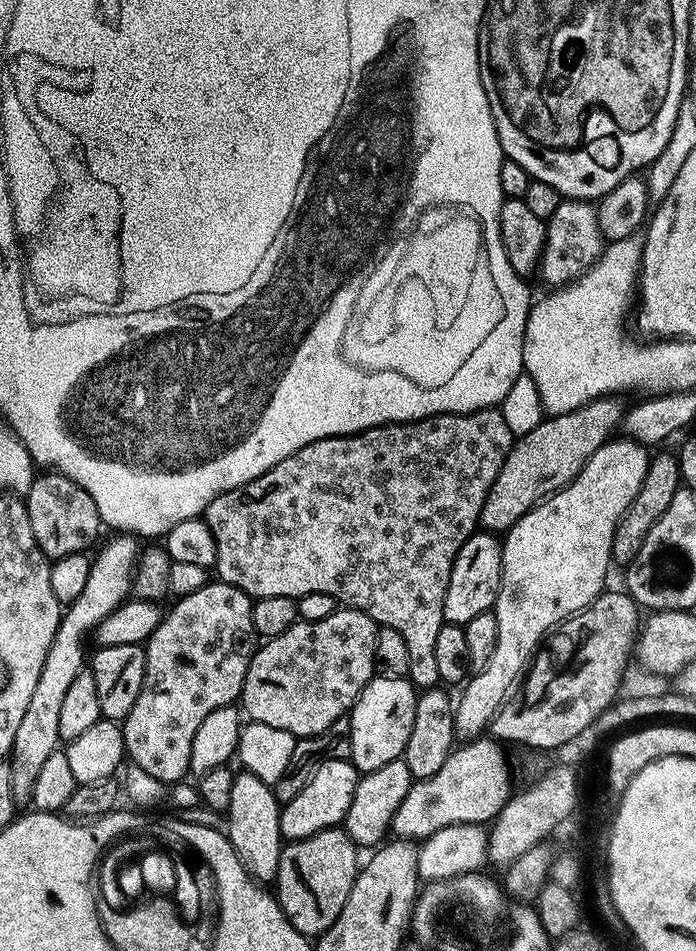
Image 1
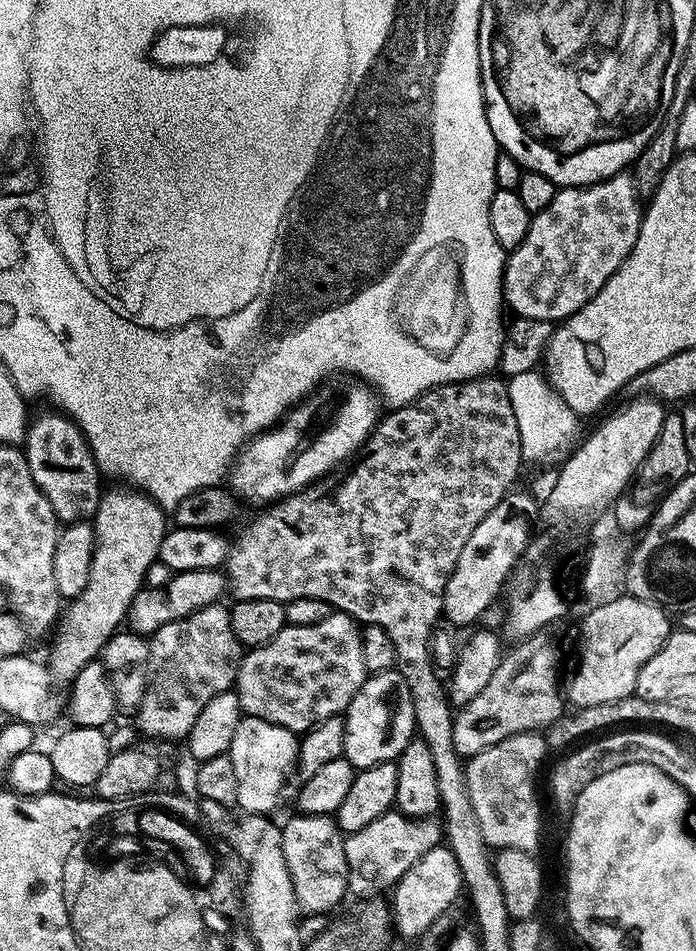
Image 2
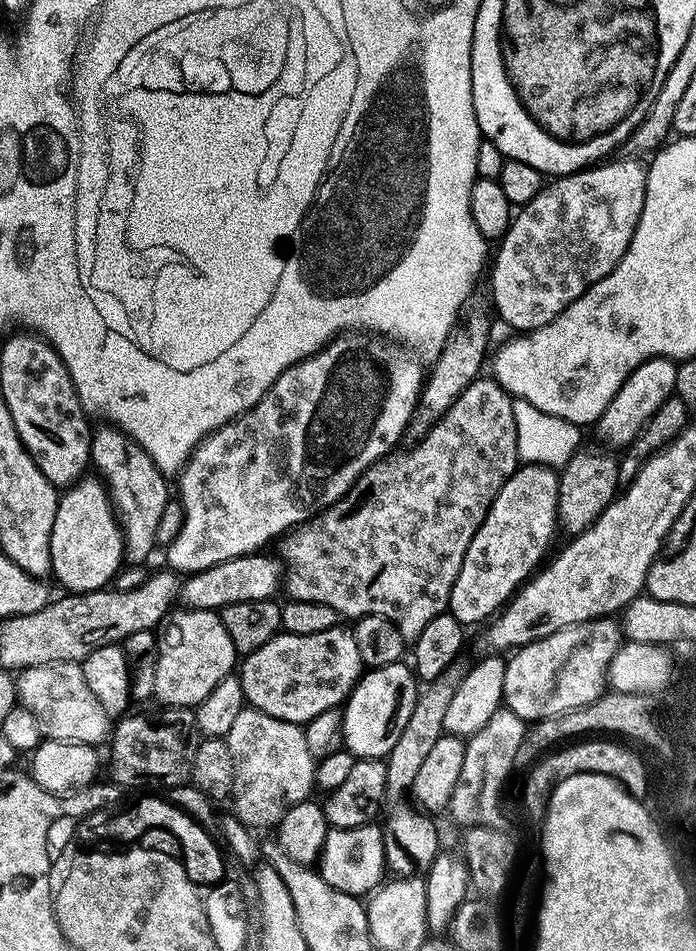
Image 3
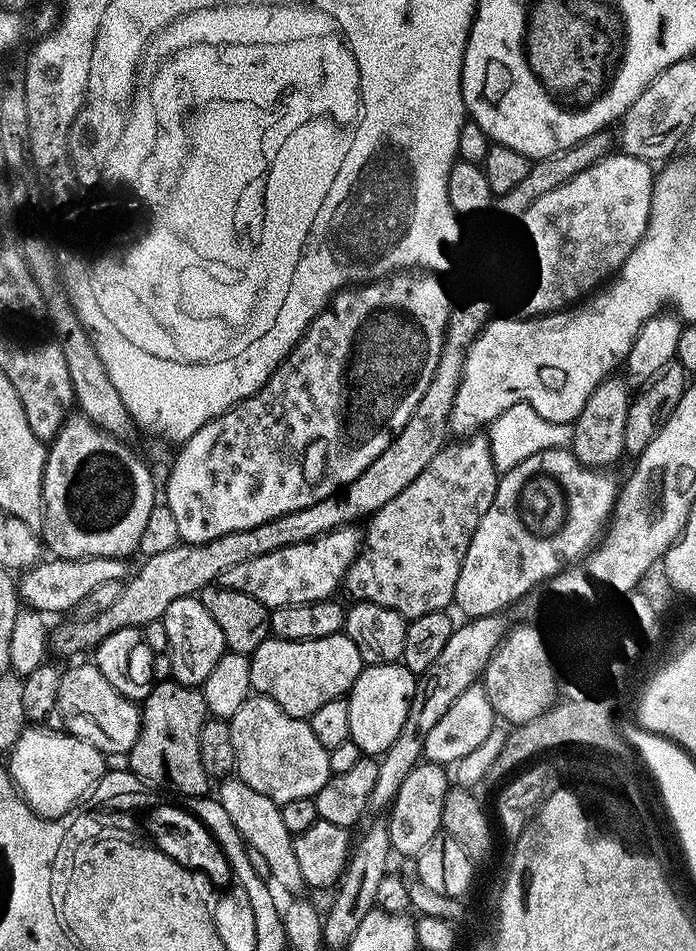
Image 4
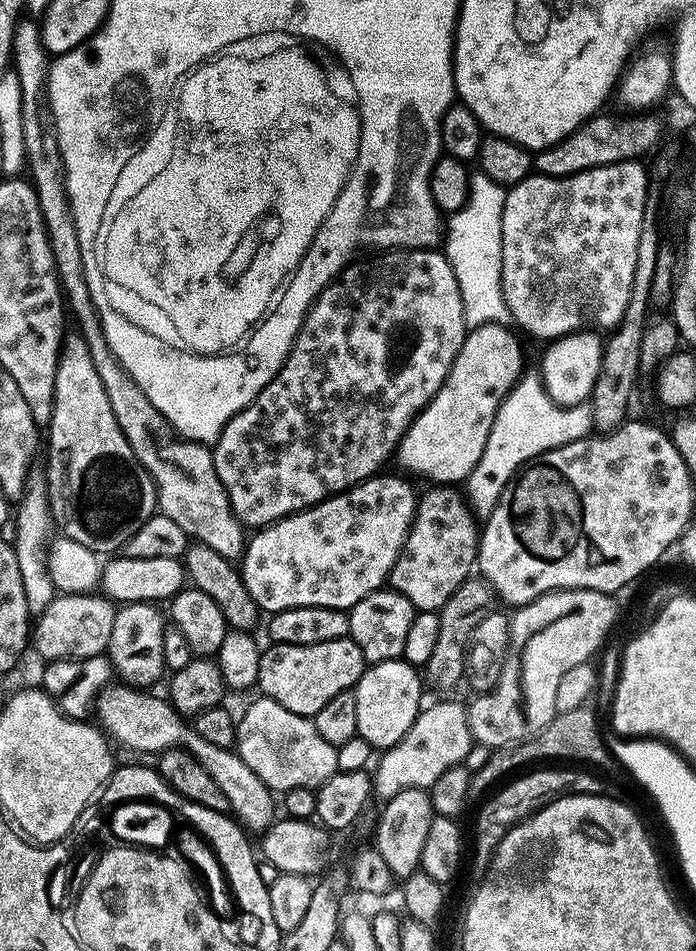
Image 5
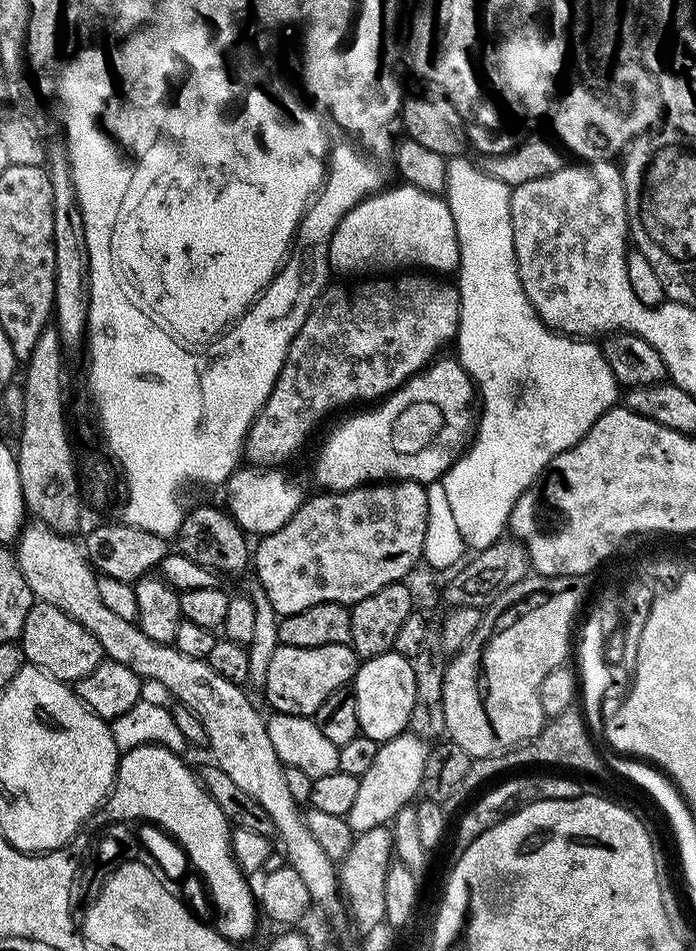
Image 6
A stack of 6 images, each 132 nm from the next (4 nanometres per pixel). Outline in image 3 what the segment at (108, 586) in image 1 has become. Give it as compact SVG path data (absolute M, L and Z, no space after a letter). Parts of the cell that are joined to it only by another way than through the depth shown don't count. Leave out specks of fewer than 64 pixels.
M115 426L97 427L90 442L90 464L104 481L108 489L108 498L112 502L120 529L124 532L124 554L129 561L144 562L157 547L156 534L162 510L166 510L170 493L169 477L154 466L154 458L134 442L134 438Z

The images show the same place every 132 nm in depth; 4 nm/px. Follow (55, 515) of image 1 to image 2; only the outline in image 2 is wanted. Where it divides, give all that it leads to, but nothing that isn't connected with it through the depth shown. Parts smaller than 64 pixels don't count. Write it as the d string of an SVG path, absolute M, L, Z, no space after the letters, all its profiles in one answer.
M59 410L52 411L44 412L41 416L33 415L24 435L22 451L30 466L30 474L38 486L38 490L42 490L46 502L50 502L50 510L54 510L56 519L61 525L91 521L100 505L102 491L100 467L96 465L96 459L93 458L92 451L76 422Z

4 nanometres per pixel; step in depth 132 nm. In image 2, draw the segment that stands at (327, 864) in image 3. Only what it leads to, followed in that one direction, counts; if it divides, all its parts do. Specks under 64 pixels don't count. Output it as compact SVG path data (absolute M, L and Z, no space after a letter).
M399 810L374 818L370 826L345 835L346 866L348 867L348 890L354 897L376 898L386 888L395 889L396 883L432 848L442 840L442 824L436 818L413 818Z

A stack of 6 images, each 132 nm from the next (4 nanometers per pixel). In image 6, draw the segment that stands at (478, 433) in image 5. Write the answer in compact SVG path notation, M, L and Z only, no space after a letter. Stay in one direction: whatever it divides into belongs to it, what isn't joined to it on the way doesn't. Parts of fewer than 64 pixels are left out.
M444 359L433 360L417 376L409 378L401 388L385 396L375 406L349 411L349 416L341 424L334 425L332 432L325 434L324 441L316 452L316 480L321 484L321 489L349 492L352 488L363 488L366 484L384 482L389 478L414 480L427 486L443 477L456 457L464 451L466 441L473 431L474 412L468 407L471 404L473 407L478 396L476 385L468 377L468 371L455 359Z

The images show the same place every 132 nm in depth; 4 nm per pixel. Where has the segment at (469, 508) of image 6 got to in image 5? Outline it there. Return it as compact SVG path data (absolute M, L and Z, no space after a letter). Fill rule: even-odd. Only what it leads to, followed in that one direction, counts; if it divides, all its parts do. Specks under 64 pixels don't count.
M476 174L469 179L468 197L457 212L447 217L446 235L443 237L442 251L448 257L454 270L454 278L458 278L458 290L462 290L462 306L464 307L464 323L469 329L479 324L504 324L509 319L508 307L502 294L502 210L504 209L505 185L494 182L490 177ZM521 375L500 403L496 417L492 420L492 428L488 431L486 450L482 450L474 470L467 478L466 500L477 517L487 518L492 513L512 475L529 460L563 444L582 440L593 431L592 410L587 403L569 408L556 404L545 390L544 381L539 375L528 375Z

